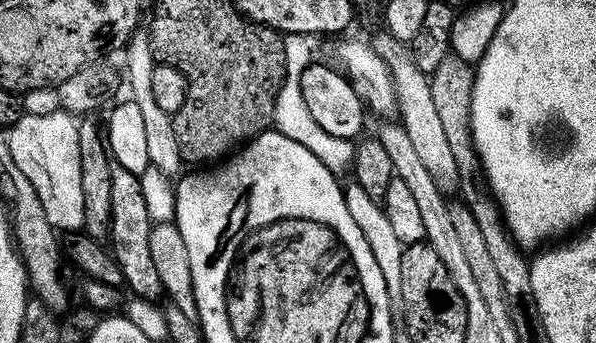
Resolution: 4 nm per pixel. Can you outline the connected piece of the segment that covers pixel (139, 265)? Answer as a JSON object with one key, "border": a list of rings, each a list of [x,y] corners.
{"border":[[[111,163],[112,170],[112,218],[110,219],[110,235],[108,247],[113,252],[120,266],[125,287],[130,287],[135,297],[142,300],[158,302],[163,299],[160,274],[152,262],[152,254],[148,247],[148,234],[152,221],[148,214],[148,206],[144,206],[144,190],[141,179],[133,176],[124,166]]]}

